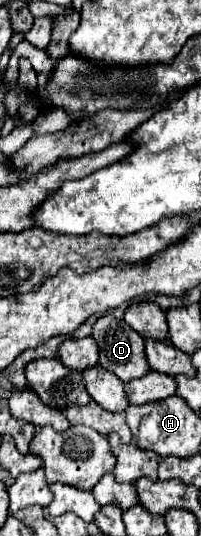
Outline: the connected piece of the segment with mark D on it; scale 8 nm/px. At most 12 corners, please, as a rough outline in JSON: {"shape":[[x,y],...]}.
{"shape":[[101,315],[91,337],[99,365],[123,383],[149,373],[145,339]]}

